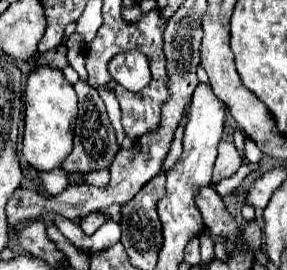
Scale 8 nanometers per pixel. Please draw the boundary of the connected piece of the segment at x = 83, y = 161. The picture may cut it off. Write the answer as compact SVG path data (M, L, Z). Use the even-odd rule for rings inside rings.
M77 80L73 84L77 98L79 98L79 116L75 122L75 138L73 138L73 152L61 162L61 168L65 172L93 172L93 170L103 170L107 166L111 166L115 154L119 152L117 140L115 140L115 130L109 122L107 110L103 100L99 98L97 90L91 88L85 80Z

